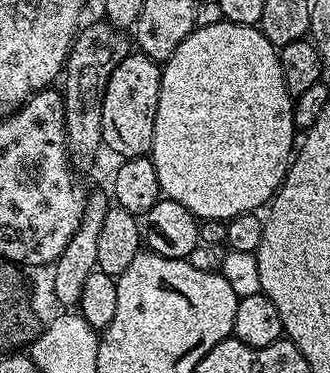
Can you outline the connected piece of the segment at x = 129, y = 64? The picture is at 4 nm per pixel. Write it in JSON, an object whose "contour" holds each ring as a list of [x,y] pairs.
{"contour":[[[132,51],[121,63],[117,63],[117,71],[109,75],[109,87],[105,87],[105,103],[101,107],[101,127],[103,128],[103,145],[111,148],[119,159],[128,157],[146,157],[151,152],[153,143],[153,127],[157,119],[157,99],[161,87],[161,65],[144,53]]]}

